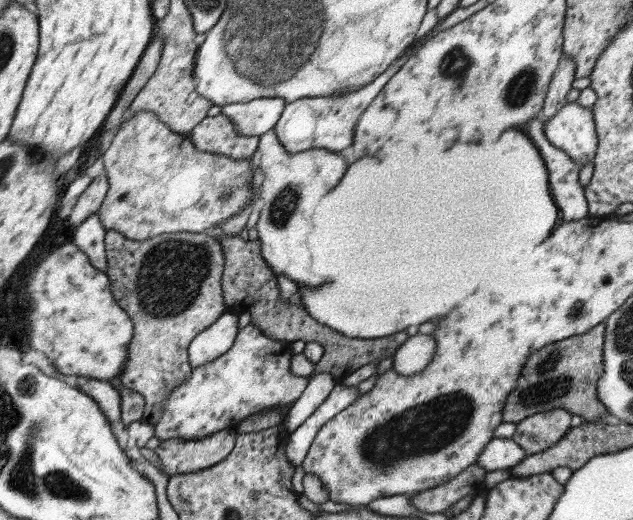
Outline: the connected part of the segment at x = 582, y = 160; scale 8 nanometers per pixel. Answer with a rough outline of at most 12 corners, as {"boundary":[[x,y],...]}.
{"boundary":[[570,101],[546,138],[580,166],[595,158],[592,108]]}

